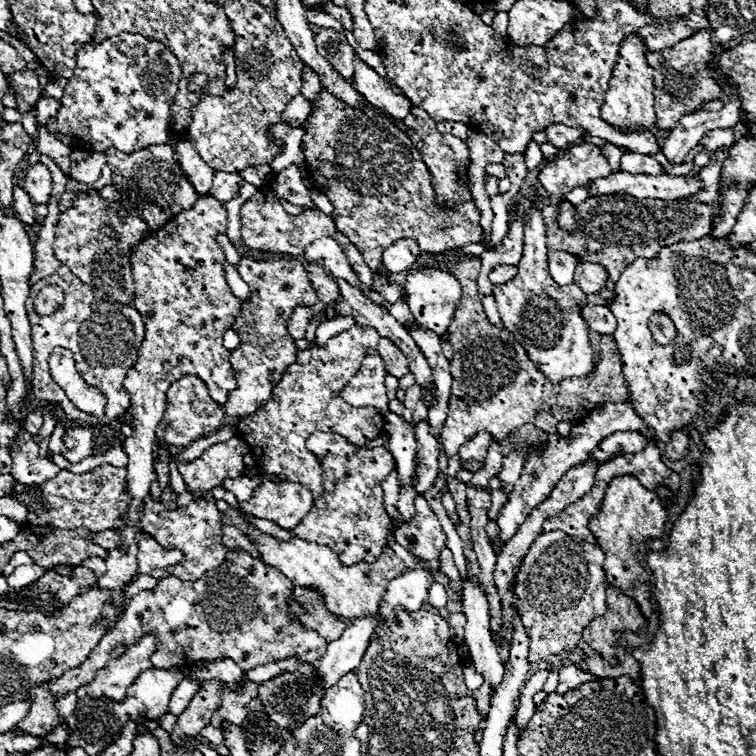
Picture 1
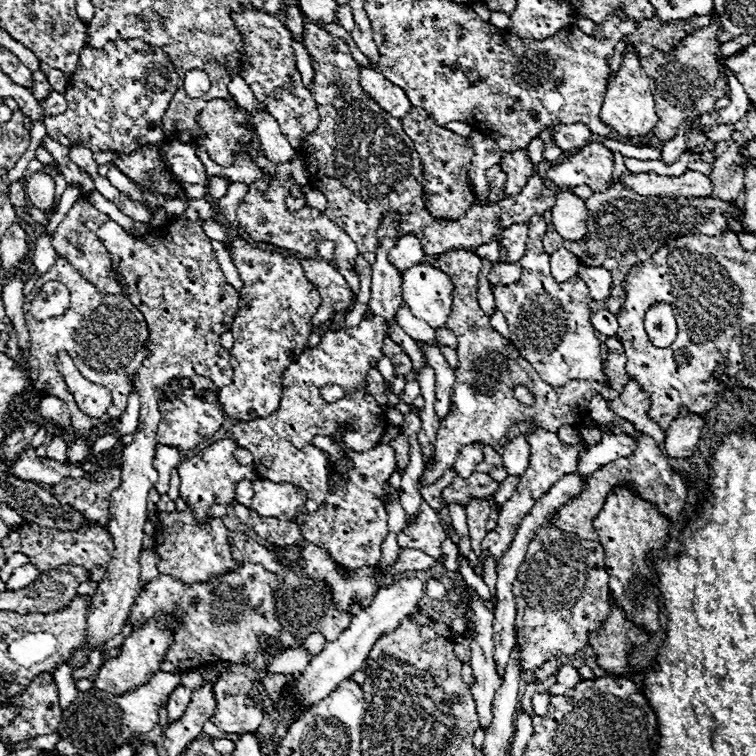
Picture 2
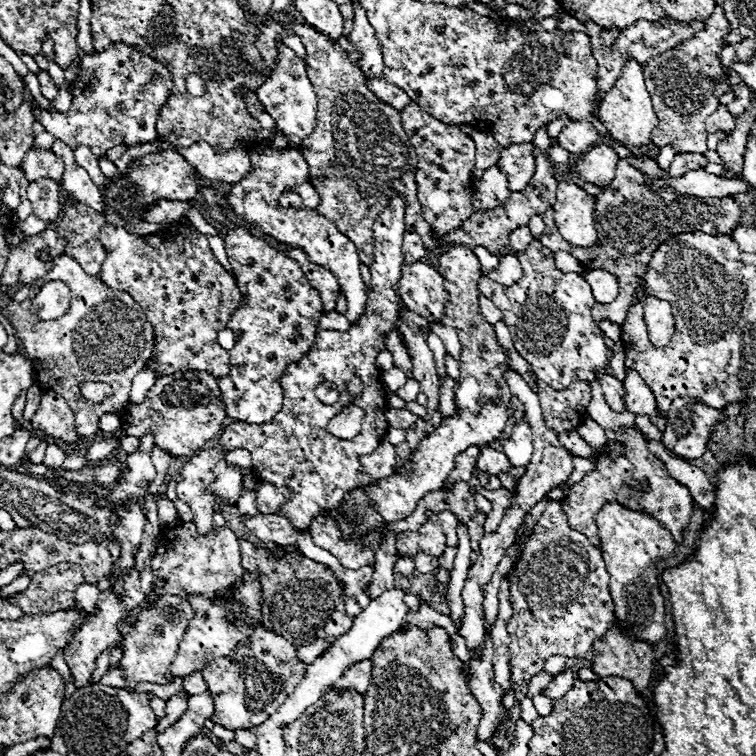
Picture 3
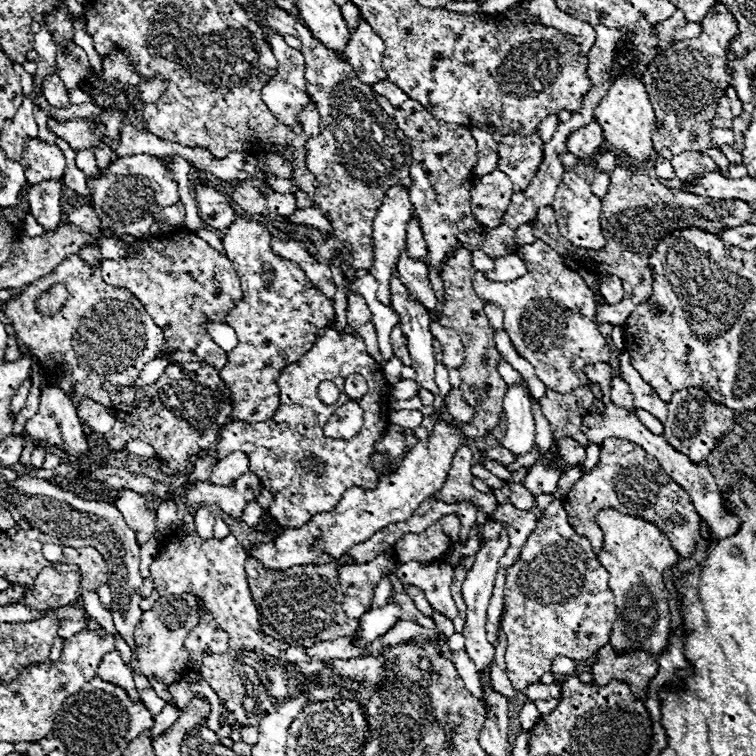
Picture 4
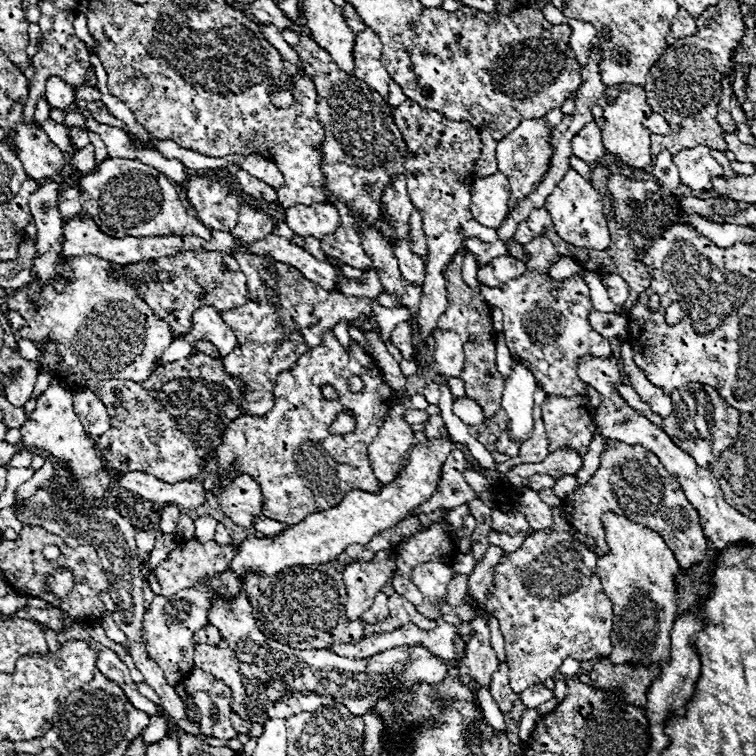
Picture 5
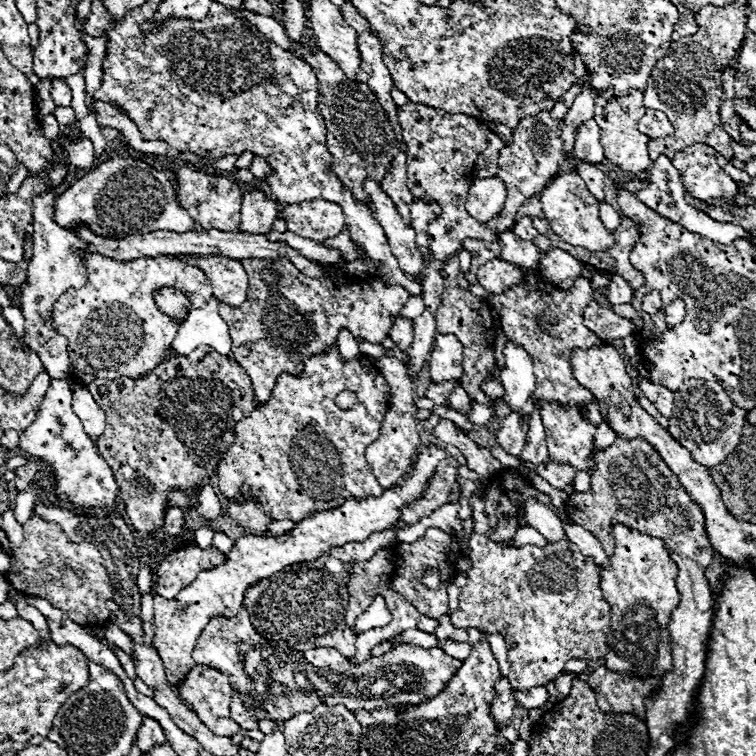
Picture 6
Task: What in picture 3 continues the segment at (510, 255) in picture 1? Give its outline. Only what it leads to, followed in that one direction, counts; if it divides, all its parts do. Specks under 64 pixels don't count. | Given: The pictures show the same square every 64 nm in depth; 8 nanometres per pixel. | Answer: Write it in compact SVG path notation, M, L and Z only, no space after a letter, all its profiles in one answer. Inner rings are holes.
M520 226L520 228L516 228L516 230L510 232L508 240L510 240L510 252L512 252L514 256L518 256L518 254L524 252L524 248L530 244L532 232L530 232L528 226Z

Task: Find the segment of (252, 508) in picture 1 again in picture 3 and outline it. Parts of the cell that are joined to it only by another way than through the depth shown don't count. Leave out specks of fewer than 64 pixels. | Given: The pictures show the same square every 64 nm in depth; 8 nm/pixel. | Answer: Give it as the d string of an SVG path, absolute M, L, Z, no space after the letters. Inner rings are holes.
M256 482L256 508L262 514L278 514L292 492L284 486L274 486L268 482Z

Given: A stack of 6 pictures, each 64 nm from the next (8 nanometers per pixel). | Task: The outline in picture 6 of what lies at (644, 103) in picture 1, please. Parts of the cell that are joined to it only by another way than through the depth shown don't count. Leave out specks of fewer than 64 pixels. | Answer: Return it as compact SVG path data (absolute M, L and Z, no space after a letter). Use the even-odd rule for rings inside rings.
M604 90L600 98L594 104L594 120L600 124L602 130L602 146L606 152L606 158L616 164L624 172L644 172L652 160L648 156L648 136L644 136L638 130L638 120L646 114L646 106L642 102L642 92L632 90L626 96L616 96L612 90Z

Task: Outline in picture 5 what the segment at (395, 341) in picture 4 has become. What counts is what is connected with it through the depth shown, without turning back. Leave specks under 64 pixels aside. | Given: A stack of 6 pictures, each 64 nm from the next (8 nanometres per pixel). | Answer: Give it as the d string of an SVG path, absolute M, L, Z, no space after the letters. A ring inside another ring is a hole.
M400 322L400 324L392 330L390 340L392 340L392 344L400 350L402 358L412 360L412 354L414 354L414 348L412 348L412 334L410 334L410 326L408 326L406 322Z

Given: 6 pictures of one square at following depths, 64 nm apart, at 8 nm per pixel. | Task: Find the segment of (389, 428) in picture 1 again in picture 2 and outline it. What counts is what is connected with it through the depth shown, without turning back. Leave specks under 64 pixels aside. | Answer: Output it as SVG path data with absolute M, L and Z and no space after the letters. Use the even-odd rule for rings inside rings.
M396 426L396 428L400 430L400 436L394 438L394 440L390 442L390 446L392 446L394 452L396 452L398 472L404 474L404 472L406 472L406 466L410 464L410 442L408 442L408 434L404 432L404 428L402 428L402 426Z

